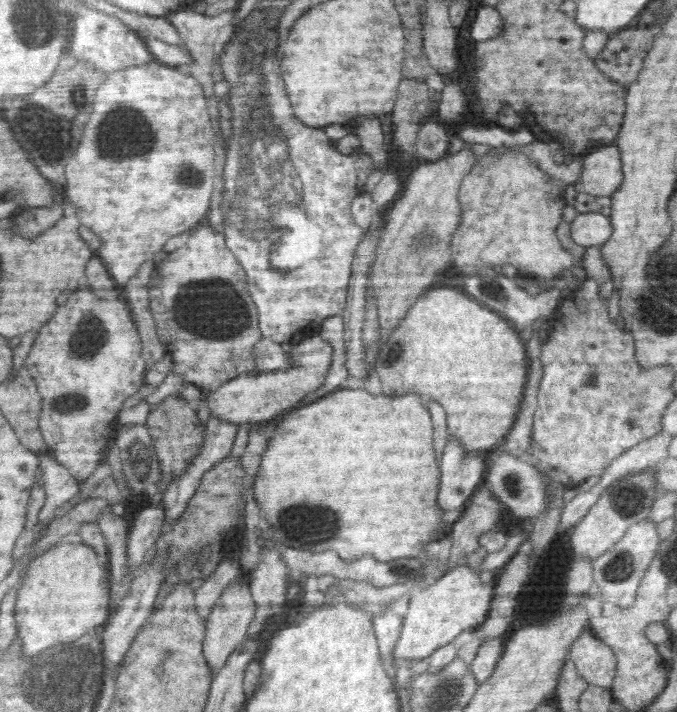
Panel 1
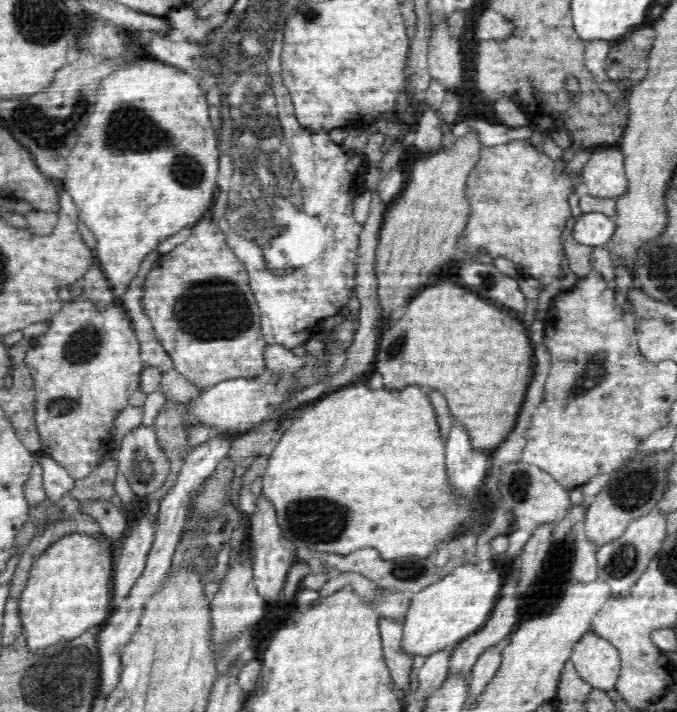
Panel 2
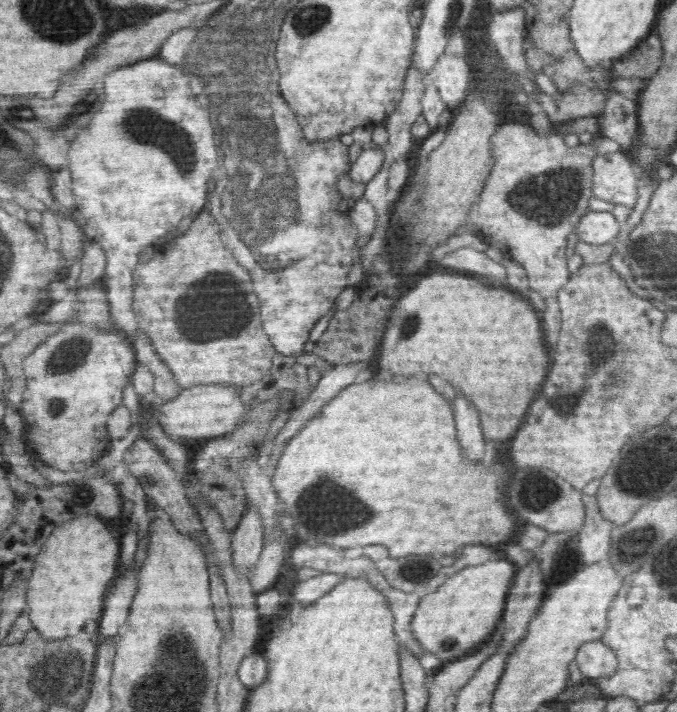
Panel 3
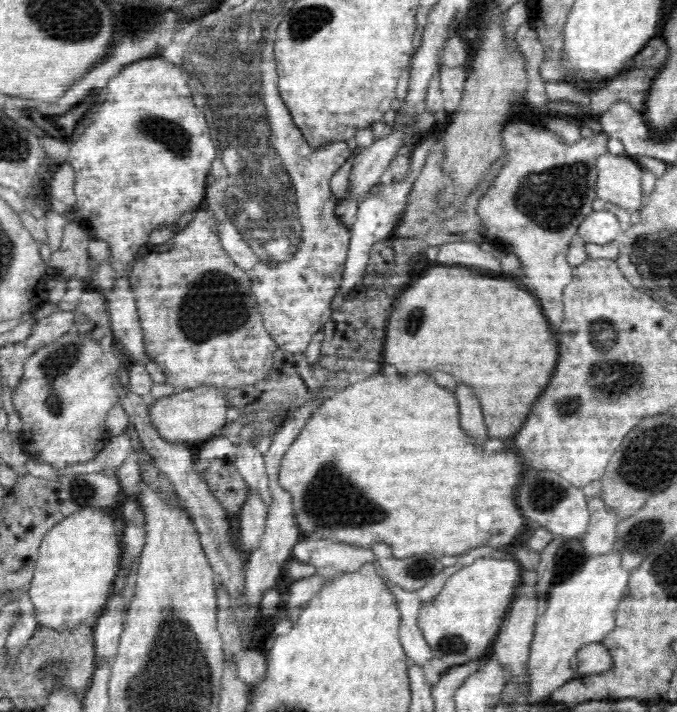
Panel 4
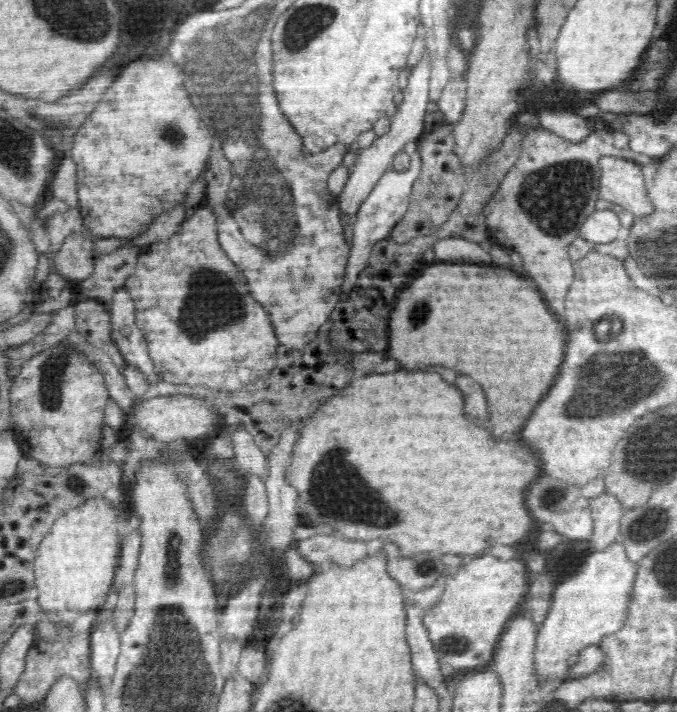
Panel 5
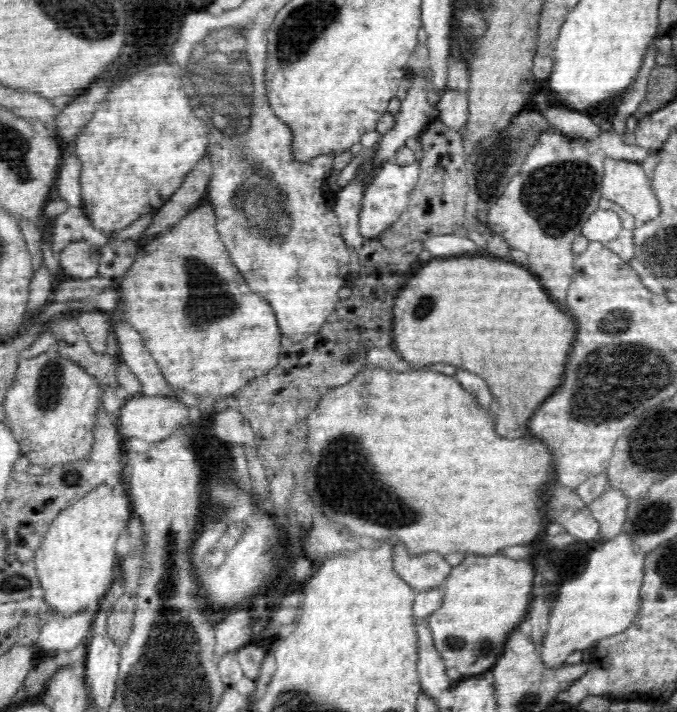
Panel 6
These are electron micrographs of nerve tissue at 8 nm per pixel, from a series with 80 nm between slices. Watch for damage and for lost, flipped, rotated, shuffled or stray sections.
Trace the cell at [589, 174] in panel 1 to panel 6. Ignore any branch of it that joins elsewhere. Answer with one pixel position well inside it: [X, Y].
[625, 184]

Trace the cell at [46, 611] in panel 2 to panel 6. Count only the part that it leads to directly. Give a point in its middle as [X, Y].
[75, 564]

